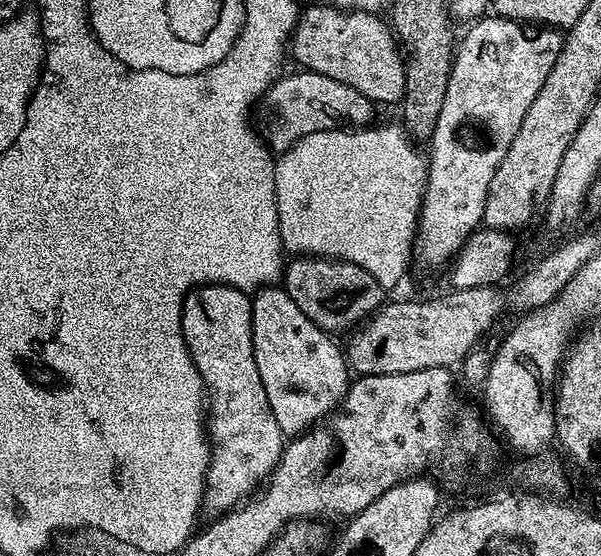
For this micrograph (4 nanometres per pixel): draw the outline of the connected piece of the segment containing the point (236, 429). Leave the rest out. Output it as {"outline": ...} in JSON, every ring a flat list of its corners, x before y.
{"outline":[[196,286,186,295,182,305,184,350,202,377,204,398,208,403,210,467,206,469,204,506,218,510,214,512,232,510,251,497,270,477,284,449,284,435,280,424,276,424,276,416,272,416,272,408,268,408,268,396,252,352,251,305,251,295,236,286]]}

